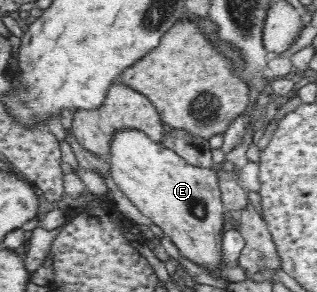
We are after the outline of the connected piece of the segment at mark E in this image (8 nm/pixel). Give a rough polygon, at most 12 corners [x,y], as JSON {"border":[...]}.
{"border":[[142,130],[109,142],[117,188],[221,276],[218,174]]}

